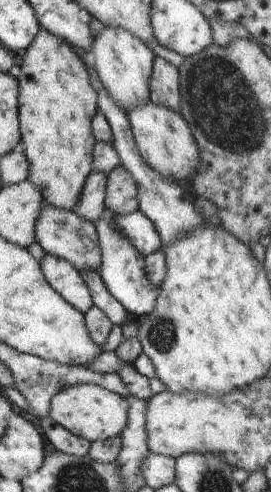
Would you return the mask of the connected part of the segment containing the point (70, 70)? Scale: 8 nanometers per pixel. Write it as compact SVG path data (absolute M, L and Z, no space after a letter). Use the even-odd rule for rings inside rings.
M41 29L34 41L22 53L23 63L16 69L19 83L18 109L21 150L30 165L28 181L41 192L46 205L72 210L80 201L86 178L92 169L92 155L96 139L92 133L92 118L97 112L98 95L90 83L90 73L84 60L66 41Z

